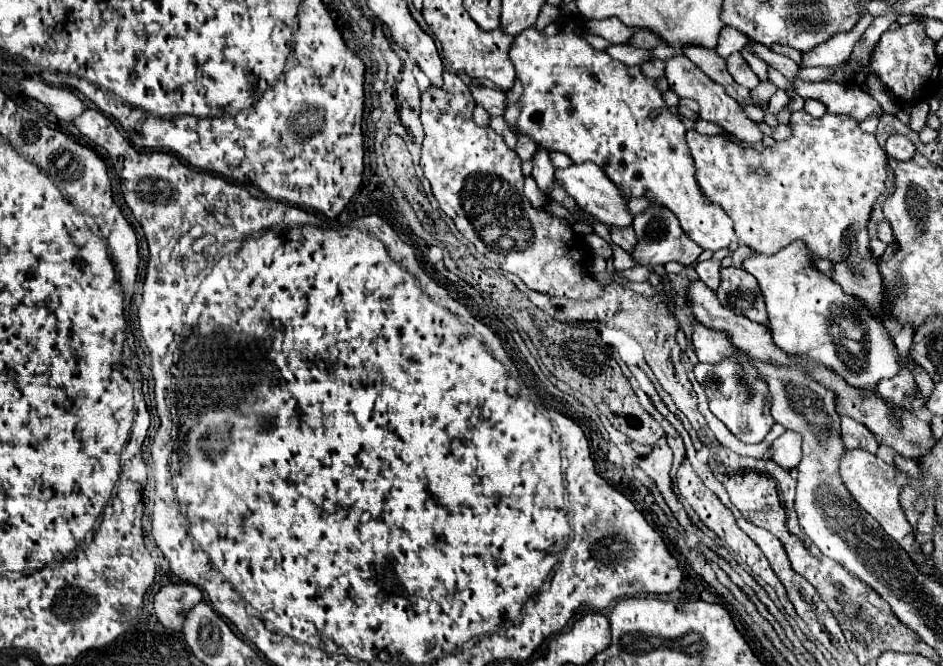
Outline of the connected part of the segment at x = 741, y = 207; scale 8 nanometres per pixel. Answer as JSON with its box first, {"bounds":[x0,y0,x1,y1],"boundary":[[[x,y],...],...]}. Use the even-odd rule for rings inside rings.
{"bounds":[687,111,893,329],"boundary":[[[797,111],[797,113],[793,113],[791,115],[791,121],[789,121],[789,127],[791,127],[791,135],[789,135],[789,139],[785,139],[785,141],[779,141],[779,143],[775,143],[773,147],[763,147],[761,151],[757,151],[757,149],[753,149],[753,147],[741,147],[741,145],[735,145],[733,141],[729,141],[727,137],[723,137],[723,135],[701,135],[701,133],[697,133],[695,129],[689,129],[687,131],[687,145],[689,145],[689,149],[691,149],[691,155],[693,155],[693,159],[695,159],[695,169],[697,169],[697,185],[699,185],[699,189],[701,189],[701,193],[703,193],[703,197],[709,201],[709,203],[715,203],[715,205],[721,205],[723,207],[723,211],[733,219],[733,223],[735,223],[735,235],[739,237],[739,241],[743,243],[743,245],[747,245],[747,247],[751,247],[755,253],[763,253],[763,255],[773,255],[773,253],[777,253],[777,251],[781,251],[783,247],[787,247],[791,241],[803,241],[805,245],[807,245],[807,249],[809,249],[809,255],[813,257],[813,259],[829,259],[831,263],[833,263],[833,271],[831,271],[831,279],[837,283],[837,285],[841,285],[841,289],[843,289],[843,293],[845,295],[851,295],[851,297],[855,297],[855,299],[859,299],[861,303],[863,303],[863,307],[877,319],[877,321],[881,321],[881,323],[885,323],[889,329],[893,329],[893,319],[885,313],[885,309],[883,309],[883,303],[885,303],[885,285],[883,285],[883,277],[881,277],[881,273],[879,273],[879,261],[877,261],[877,257],[871,253],[871,249],[869,249],[869,235],[867,235],[867,225],[869,225],[869,217],[871,217],[871,211],[873,211],[873,205],[875,205],[875,201],[877,201],[877,197],[885,191],[885,181],[887,181],[887,175],[889,175],[889,163],[887,163],[887,155],[883,153],[883,149],[879,147],[879,143],[877,143],[877,139],[875,139],[875,135],[869,135],[869,133],[863,133],[861,129],[859,129],[859,125],[853,121],[853,119],[849,119],[849,117],[845,117],[845,115],[831,115],[831,113],[825,113],[823,117],[819,117],[819,119],[815,119],[815,117],[811,117],[811,115],[807,115],[805,111]],[[757,169],[765,169],[765,173],[757,173]]]}

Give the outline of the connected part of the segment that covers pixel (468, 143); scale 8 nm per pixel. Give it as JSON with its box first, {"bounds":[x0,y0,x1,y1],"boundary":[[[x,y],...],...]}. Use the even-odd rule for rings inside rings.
{"bounds":[421,73,603,299],"boundary":[[[443,73],[443,85],[429,85],[421,93],[421,123],[425,127],[425,141],[421,149],[421,169],[429,179],[439,207],[455,221],[457,229],[469,239],[481,255],[493,261],[503,271],[517,275],[529,289],[569,299],[591,299],[603,291],[603,285],[589,273],[589,247],[583,237],[577,237],[567,221],[551,217],[551,213],[535,211],[523,197],[521,159],[509,149],[501,135],[493,129],[477,127],[471,121],[471,93],[455,73]]]}

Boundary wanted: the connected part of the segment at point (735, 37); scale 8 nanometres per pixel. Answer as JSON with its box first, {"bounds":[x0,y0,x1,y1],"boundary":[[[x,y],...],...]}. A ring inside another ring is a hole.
{"bounds":[715,27,749,59],"boundary":[[[725,27],[725,29],[721,31],[721,35],[719,35],[719,41],[717,41],[715,51],[717,51],[723,59],[727,59],[731,53],[741,51],[747,41],[749,41],[749,39],[747,39],[743,33],[739,33],[737,29]]]}

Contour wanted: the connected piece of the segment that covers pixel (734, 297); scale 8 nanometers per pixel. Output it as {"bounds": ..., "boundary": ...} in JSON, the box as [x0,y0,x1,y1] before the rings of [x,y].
{"bounds":[717,267,767,323],"boundary":[[[721,267],[721,285],[717,299],[737,315],[743,315],[755,323],[767,323],[767,311],[763,309],[763,295],[755,277],[741,267]]]}

